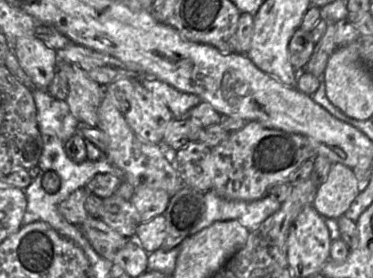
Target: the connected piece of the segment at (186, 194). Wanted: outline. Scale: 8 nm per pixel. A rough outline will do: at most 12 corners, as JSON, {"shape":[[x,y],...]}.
{"shape":[[184,186],[164,211],[170,250],[191,235],[206,210],[204,192]]}

